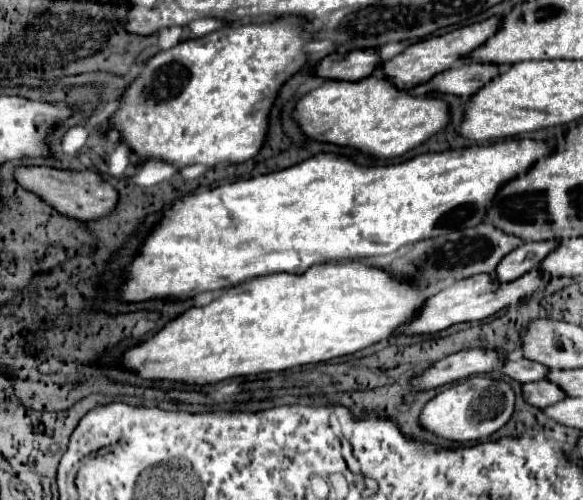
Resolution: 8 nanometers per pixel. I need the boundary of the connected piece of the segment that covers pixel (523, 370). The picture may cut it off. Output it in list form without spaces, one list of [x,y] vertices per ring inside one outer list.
[[[508,358],[502,364],[502,374],[516,380],[516,382],[536,382],[546,378],[548,368],[544,368],[540,362],[532,362],[528,358]]]

